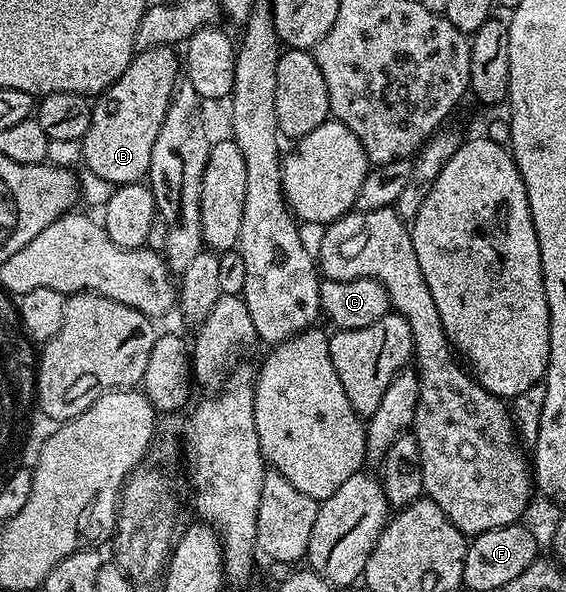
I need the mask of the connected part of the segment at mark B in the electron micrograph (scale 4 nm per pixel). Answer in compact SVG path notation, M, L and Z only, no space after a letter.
M172 45L152 46L150 50L134 53L131 64L119 80L115 80L92 103L91 128L87 128L83 139L85 146L85 167L88 173L113 183L114 187L129 182L141 182L148 175L151 164L151 148L155 148L155 136L163 128L163 116L171 100L171 92L179 77L179 54Z

